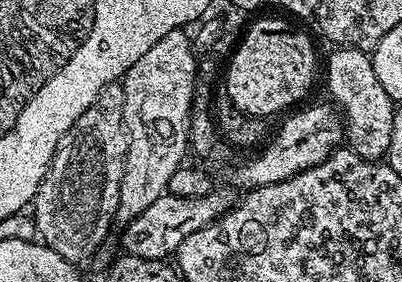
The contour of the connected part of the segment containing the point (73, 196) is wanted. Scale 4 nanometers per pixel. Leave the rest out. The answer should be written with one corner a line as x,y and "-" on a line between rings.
122,83
106,84
93,98
93,106
65,130
33,201
38,239
61,258
87,260
103,247
103,239
116,223
123,157
127,155
127,127
123,124
125,94

